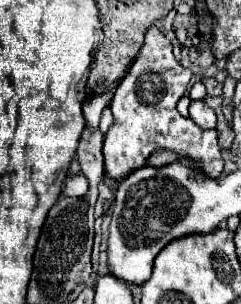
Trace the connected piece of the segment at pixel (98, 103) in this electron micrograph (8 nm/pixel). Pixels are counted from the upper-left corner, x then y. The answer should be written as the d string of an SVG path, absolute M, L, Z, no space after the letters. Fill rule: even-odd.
M119 81L113 83L113 85L111 85L111 91L109 91L105 97L103 97L103 95L101 95L101 97L93 97L93 99L89 99L89 101L83 105L83 113L85 113L85 119L87 119L89 129L97 129L99 119L101 119L101 111L103 111L105 105L109 103L109 97L113 97L119 83Z

